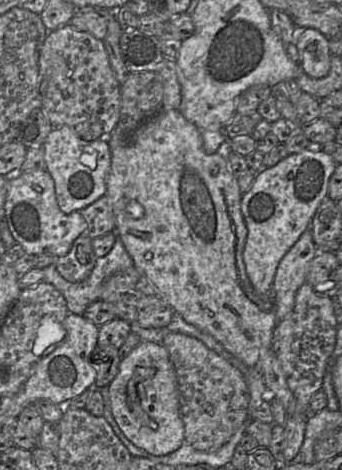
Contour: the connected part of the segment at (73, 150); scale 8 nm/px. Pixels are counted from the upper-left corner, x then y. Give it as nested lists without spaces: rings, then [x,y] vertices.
[[[68,125],[54,127],[44,144],[46,170],[55,184],[58,207],[65,214],[81,211],[106,194],[107,176],[111,165],[109,144],[102,140],[84,141]]]

